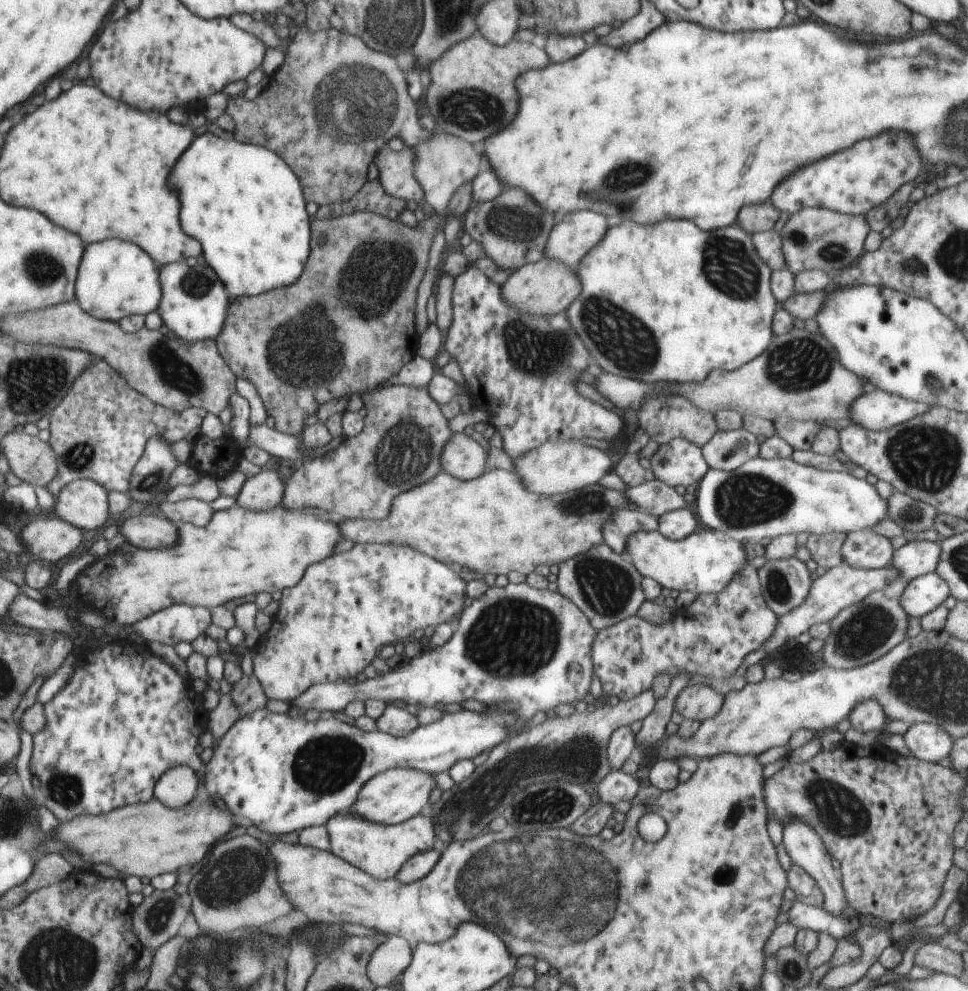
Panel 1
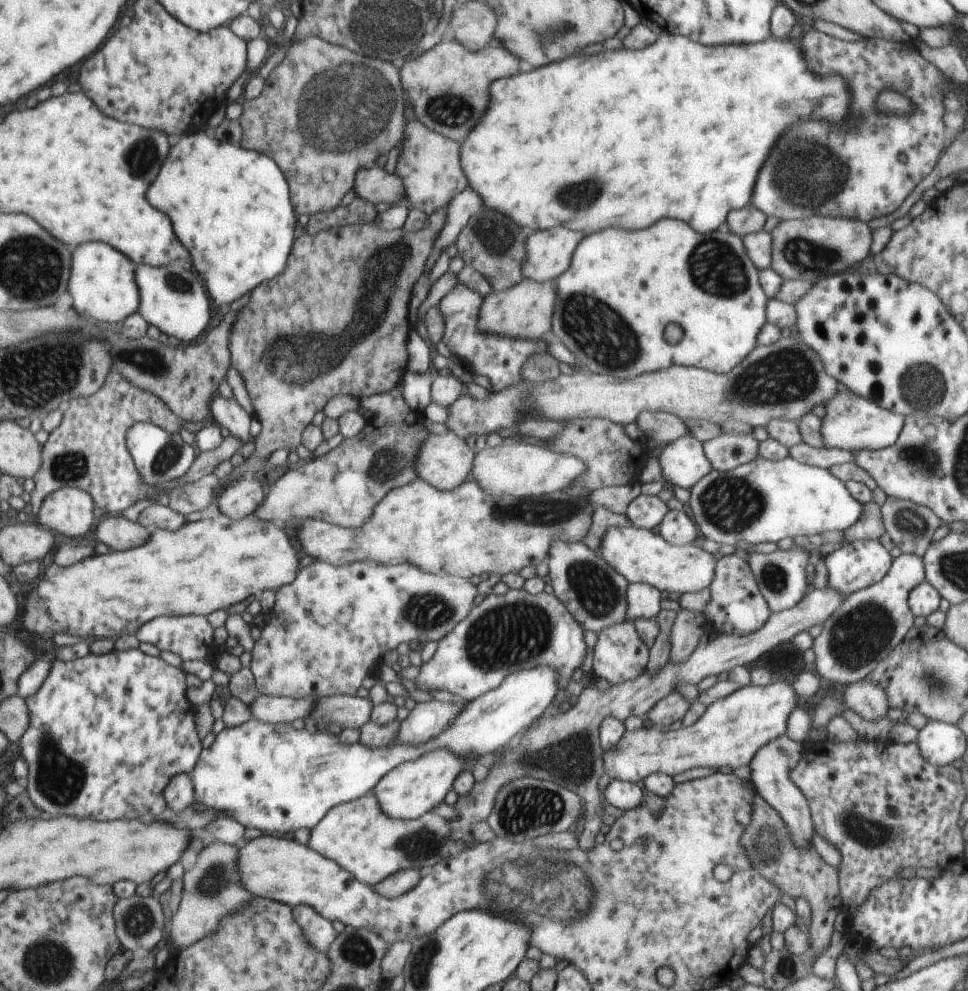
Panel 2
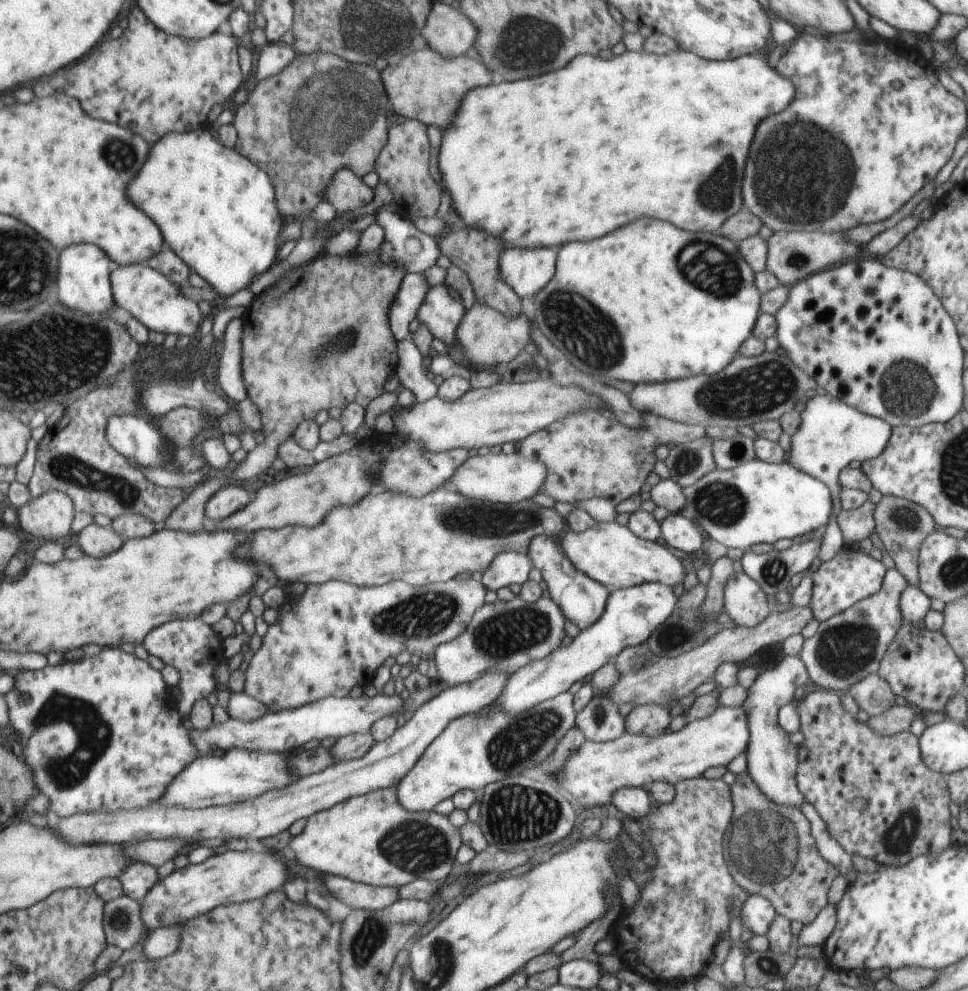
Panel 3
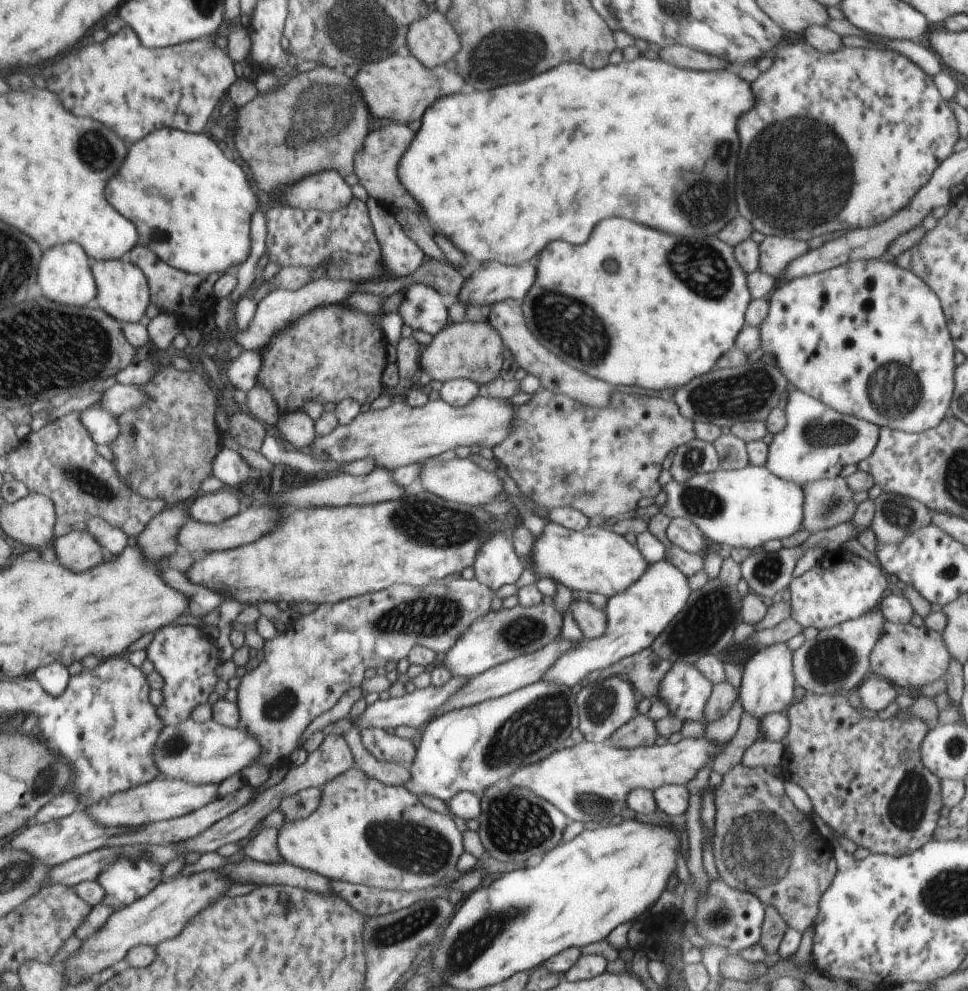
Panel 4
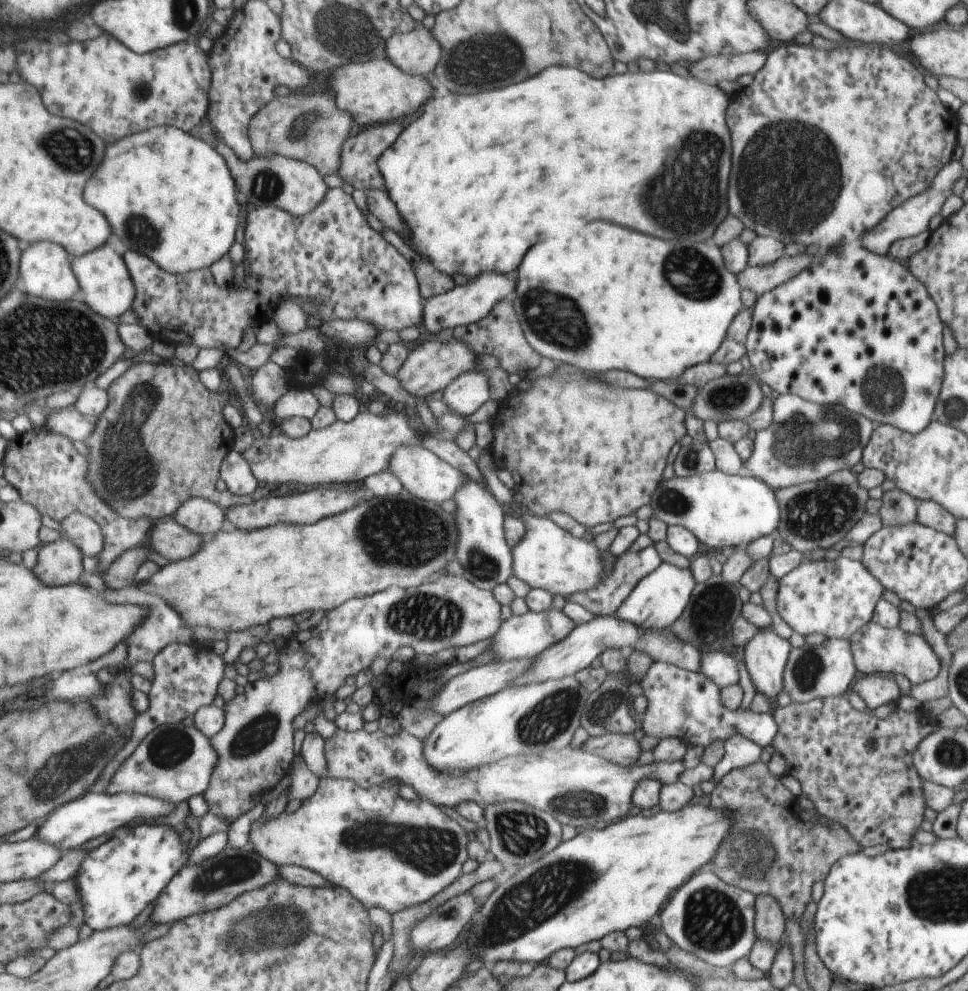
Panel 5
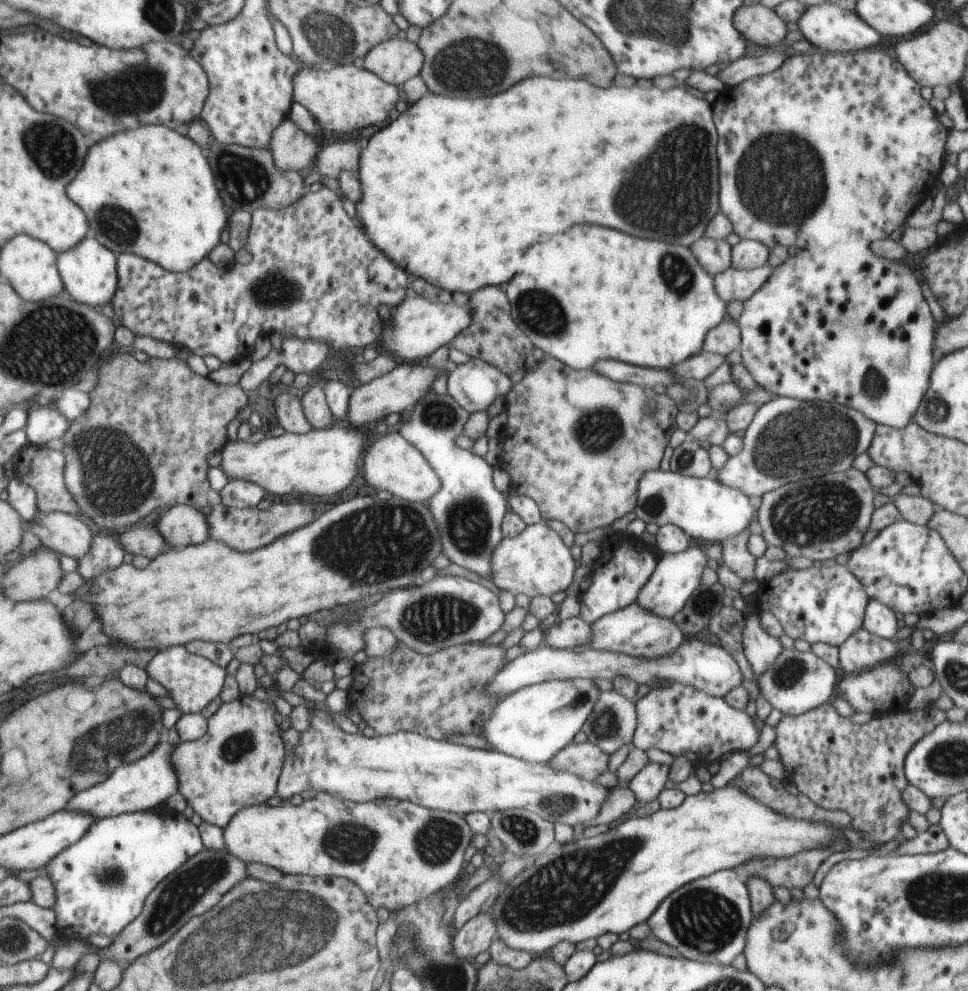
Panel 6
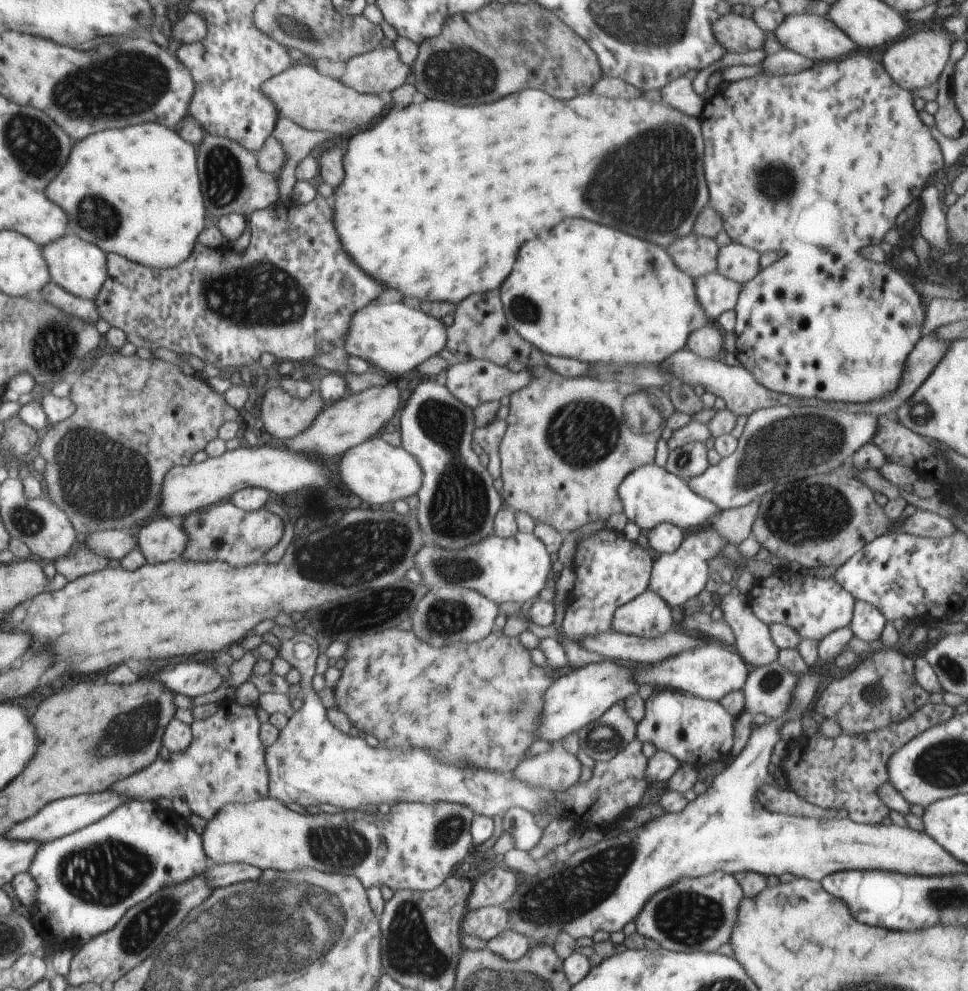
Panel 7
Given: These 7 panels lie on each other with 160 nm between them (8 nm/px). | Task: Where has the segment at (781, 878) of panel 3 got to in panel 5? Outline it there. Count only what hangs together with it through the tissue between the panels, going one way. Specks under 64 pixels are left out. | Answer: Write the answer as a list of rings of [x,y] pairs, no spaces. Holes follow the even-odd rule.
[[[761,761],[725,774],[711,792],[711,807],[730,809],[733,812],[733,829],[727,836],[728,841],[719,846],[710,867],[729,885],[755,895],[776,897],[788,918],[801,918],[806,905],[812,900],[812,886],[825,880],[830,867],[838,859],[860,850],[859,844],[838,821],[822,824],[817,809],[795,797]]]

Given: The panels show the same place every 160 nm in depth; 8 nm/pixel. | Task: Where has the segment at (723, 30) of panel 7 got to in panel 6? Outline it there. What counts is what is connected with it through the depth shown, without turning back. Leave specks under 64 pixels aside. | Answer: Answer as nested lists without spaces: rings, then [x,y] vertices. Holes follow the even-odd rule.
[[[761,4],[742,5],[733,16],[734,26],[743,37],[756,46],[774,46],[780,44],[788,32],[786,23],[773,9]]]

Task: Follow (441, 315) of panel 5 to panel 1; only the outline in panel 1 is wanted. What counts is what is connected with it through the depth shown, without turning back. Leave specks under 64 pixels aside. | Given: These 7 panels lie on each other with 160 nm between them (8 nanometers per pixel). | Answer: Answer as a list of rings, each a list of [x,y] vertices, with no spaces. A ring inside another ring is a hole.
[[[582,210],[565,214],[549,230],[542,258],[545,256],[546,259],[564,262],[574,270],[581,258],[603,239],[610,224],[614,223],[615,221],[594,211]]]

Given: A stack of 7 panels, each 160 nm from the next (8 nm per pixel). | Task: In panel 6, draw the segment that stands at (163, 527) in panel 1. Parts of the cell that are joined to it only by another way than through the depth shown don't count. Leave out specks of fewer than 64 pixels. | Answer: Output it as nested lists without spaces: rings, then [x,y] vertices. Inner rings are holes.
[[[41,547],[6,568],[3,582],[8,582],[8,594],[4,596],[18,602],[40,600],[58,588],[61,580],[62,568],[58,556],[53,550]]]

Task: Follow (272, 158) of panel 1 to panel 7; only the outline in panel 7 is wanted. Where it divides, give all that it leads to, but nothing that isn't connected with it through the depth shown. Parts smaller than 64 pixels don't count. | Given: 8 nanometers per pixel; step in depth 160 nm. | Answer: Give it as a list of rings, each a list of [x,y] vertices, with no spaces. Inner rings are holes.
[[[156,122],[102,130],[84,142],[76,142],[72,162],[68,162],[68,176],[66,172],[60,174],[60,178],[48,186],[48,194],[52,194],[52,203],[68,214],[68,231],[99,246],[106,254],[116,253],[145,267],[172,268],[188,258],[198,243],[198,234],[204,229],[204,202],[194,150],[193,144],[186,142],[178,132]]]

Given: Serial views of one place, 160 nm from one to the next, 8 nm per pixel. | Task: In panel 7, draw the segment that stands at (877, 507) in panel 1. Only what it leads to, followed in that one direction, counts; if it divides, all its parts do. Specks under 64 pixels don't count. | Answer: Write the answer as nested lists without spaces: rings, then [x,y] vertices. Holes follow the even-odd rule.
[[[655,463],[634,469],[621,482],[617,493],[628,522],[634,522],[644,530],[660,523],[672,523],[683,530],[696,530],[713,523],[722,512],[713,502],[694,492],[683,478],[669,473],[665,467]]]

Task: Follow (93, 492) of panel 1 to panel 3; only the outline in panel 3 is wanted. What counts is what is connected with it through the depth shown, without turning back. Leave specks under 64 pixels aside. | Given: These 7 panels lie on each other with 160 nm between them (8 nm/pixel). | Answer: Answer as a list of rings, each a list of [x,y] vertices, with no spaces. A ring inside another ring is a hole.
[[[51,491],[30,499],[28,504],[9,513],[15,525],[24,532],[42,538],[43,541],[58,541],[70,534],[70,526],[76,513],[74,500],[62,491]]]

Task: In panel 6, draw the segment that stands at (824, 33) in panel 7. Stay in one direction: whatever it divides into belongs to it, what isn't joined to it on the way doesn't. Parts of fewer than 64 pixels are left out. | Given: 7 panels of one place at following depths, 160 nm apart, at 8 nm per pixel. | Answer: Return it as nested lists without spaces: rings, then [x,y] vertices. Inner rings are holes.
[[[832,3],[812,5],[806,8],[798,19],[798,30],[803,38],[808,40],[816,50],[828,51],[831,53],[847,53],[870,48],[880,42],[882,37],[879,31],[868,26],[859,15],[853,10],[845,11]]]

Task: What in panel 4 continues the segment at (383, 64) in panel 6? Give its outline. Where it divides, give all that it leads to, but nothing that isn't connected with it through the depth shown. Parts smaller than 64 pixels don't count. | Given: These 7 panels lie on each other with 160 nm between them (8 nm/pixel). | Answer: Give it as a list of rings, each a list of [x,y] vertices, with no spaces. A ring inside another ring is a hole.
[[[436,10],[429,13],[426,18],[414,21],[412,26],[409,26],[403,44],[408,46],[410,54],[416,60],[419,60],[425,67],[431,69],[436,66],[451,65],[454,55],[460,50],[461,40],[457,32],[452,28],[452,25],[447,21],[445,15]]]

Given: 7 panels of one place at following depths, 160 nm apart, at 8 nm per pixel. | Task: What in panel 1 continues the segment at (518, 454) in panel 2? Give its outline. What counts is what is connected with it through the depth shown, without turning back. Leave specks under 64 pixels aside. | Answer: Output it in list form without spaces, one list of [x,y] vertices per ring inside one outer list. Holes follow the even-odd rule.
[[[579,441],[547,442],[537,449],[513,460],[514,472],[523,486],[544,496],[564,496],[588,485],[595,485],[600,478],[614,468],[611,456],[602,449],[581,444]]]

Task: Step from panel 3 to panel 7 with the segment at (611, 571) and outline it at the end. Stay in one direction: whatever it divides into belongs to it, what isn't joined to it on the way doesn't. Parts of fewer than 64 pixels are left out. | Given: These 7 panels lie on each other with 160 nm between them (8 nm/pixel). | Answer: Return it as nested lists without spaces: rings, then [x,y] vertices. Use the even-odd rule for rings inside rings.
[[[520,532],[507,539],[492,534],[483,541],[467,546],[465,550],[445,549],[425,541],[415,554],[413,567],[422,574],[420,583],[429,591],[461,586],[478,591],[497,605],[517,602],[525,606],[551,585],[558,570],[555,558],[550,556],[544,543],[532,533]]]

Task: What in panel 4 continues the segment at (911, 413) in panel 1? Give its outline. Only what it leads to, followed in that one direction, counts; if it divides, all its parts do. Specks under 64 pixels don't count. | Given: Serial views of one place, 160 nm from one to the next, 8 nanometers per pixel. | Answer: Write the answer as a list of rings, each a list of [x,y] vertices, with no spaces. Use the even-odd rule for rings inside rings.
[[[788,390],[785,425],[767,446],[765,466],[778,478],[800,485],[836,478],[845,466],[858,464],[872,454],[880,429],[864,419],[839,413],[801,390]]]

